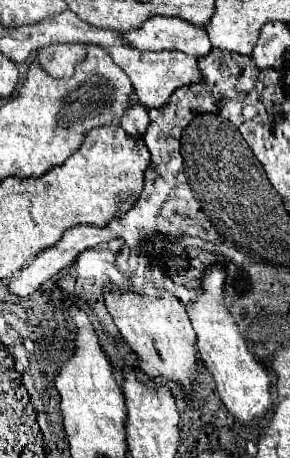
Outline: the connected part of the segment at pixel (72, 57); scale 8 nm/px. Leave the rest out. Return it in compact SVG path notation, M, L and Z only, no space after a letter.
M49 45L43 51L37 51L39 65L53 77L71 77L73 67L85 57L85 45Z

